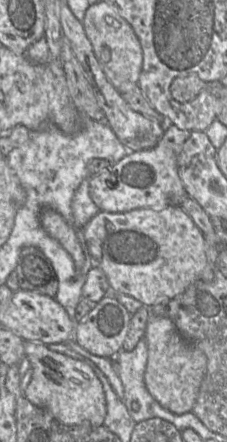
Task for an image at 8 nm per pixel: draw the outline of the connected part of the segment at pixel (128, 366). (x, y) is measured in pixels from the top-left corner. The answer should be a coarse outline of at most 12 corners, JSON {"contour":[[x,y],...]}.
{"contour":[[147,344],[111,358],[127,407],[138,410],[136,386],[144,379]]}

